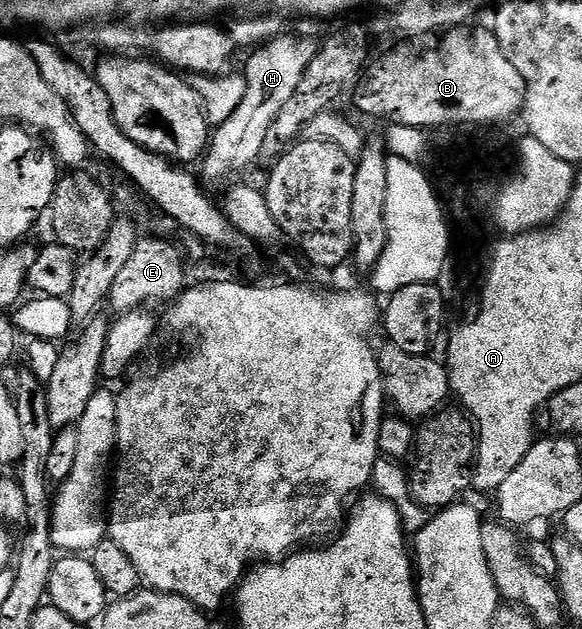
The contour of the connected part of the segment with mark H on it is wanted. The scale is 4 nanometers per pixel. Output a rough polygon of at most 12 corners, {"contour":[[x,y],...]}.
{"contour":[[279,34],[250,55],[243,100],[212,133],[206,181],[260,161],[314,53]]}

